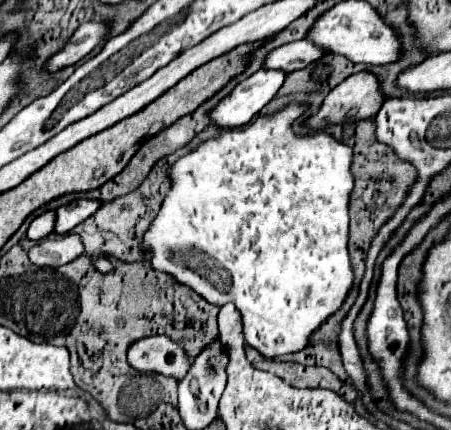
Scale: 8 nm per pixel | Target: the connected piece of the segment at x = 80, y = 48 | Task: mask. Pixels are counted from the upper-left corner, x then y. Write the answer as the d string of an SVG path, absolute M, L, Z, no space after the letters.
M83 22L73 36L67 40L67 44L45 62L45 70L49 74L63 70L67 66L73 66L77 62L81 62L99 42L101 38L107 34L107 24L101 22Z

